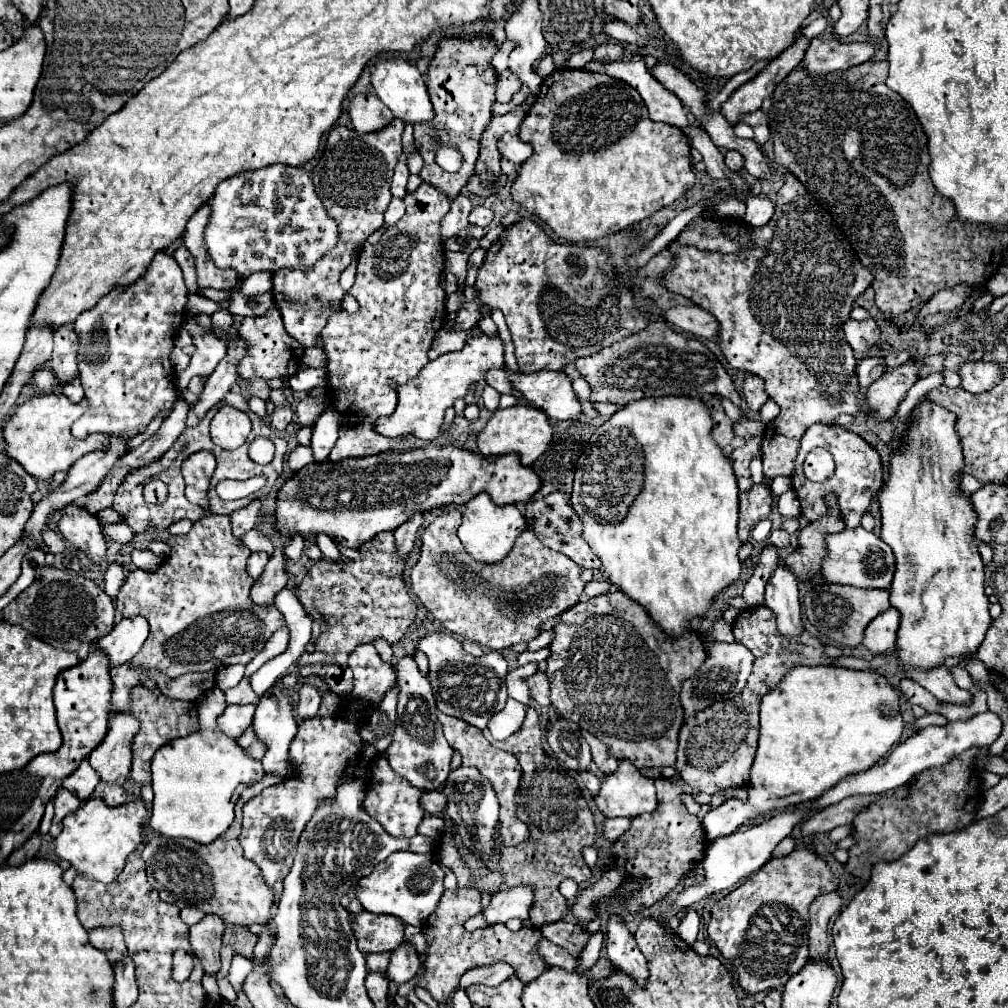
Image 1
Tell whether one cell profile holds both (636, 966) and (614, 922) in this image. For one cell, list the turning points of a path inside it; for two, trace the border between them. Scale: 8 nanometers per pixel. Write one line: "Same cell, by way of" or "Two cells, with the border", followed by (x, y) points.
Same cell, by way of (620, 959), (618, 950)

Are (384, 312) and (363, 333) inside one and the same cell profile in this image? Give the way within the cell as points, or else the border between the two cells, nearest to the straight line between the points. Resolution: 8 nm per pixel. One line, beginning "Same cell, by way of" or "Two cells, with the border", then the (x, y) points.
Same cell, by way of (384, 334)

